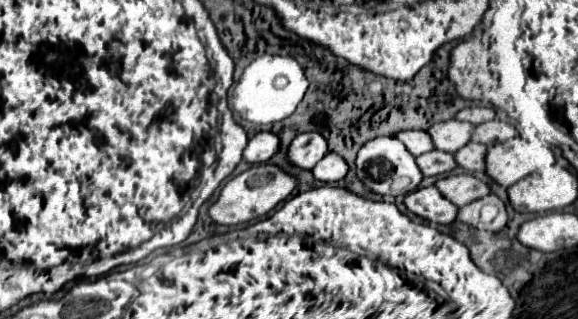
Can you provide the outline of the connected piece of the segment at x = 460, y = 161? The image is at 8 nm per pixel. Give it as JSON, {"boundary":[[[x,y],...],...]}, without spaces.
{"boundary":[[[468,142],[464,148],[460,148],[456,154],[454,154],[454,160],[460,168],[468,170],[468,172],[480,172],[484,170],[484,156],[486,156],[486,146],[480,146],[480,144],[474,144],[474,142]]]}

